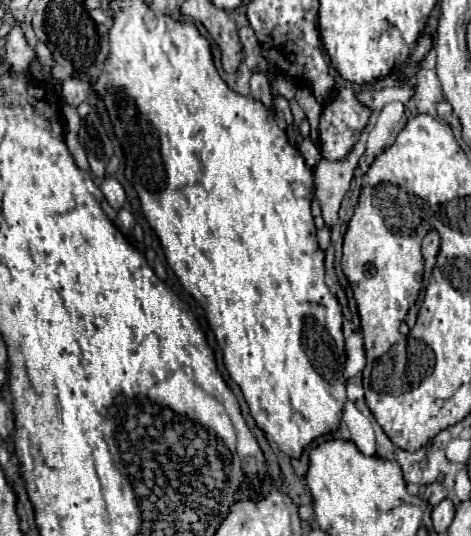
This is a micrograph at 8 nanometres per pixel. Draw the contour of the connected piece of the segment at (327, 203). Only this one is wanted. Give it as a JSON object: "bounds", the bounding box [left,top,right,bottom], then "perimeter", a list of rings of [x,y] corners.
{"bounds":[315,111,379,225],"perimeter":[[[373,111],[359,141],[351,147],[349,155],[341,161],[329,161],[329,159],[321,159],[321,163],[315,167],[315,193],[317,193],[317,201],[321,205],[323,211],[323,219],[327,225],[333,225],[337,221],[337,211],[339,205],[345,197],[345,193],[349,191],[351,179],[353,179],[353,171],[357,167],[359,157],[365,151],[365,141],[367,141],[367,133],[373,129],[373,125],[377,123],[379,113]]]}

